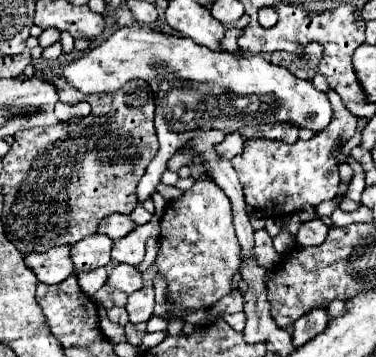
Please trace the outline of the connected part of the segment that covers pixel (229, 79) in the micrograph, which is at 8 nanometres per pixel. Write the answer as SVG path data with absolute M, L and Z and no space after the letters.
M134 26L134 28L120 28L116 30L104 44L90 48L80 60L68 64L60 72L76 90L84 94L92 92L114 92L124 86L124 82L142 78L150 84L154 98L156 98L156 132L160 150L156 158L146 168L146 174L136 186L138 204L144 204L160 184L160 176L166 170L168 158L184 146L196 130L224 130L226 134L240 130L240 126L258 126L258 124L276 124L288 122L298 128L308 128L312 132L320 132L330 124L332 106L324 92L316 90L308 80L300 80L290 74L282 66L274 66L272 62L264 60L264 56L234 56L226 50L210 50L208 46L196 44L192 38L180 38L150 30L148 26Z

